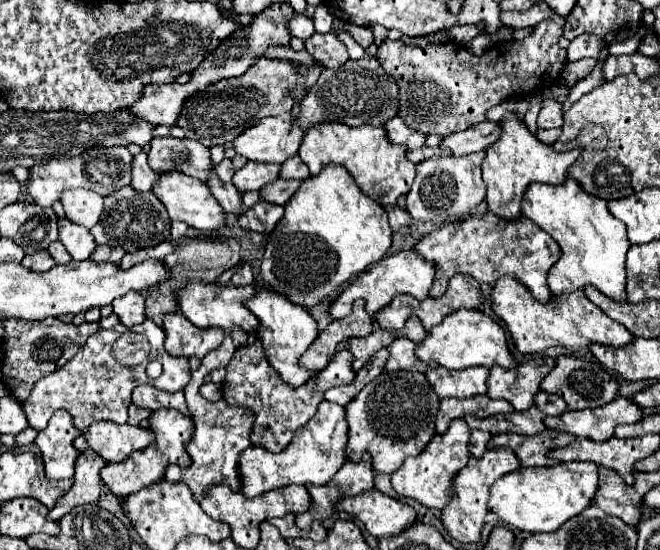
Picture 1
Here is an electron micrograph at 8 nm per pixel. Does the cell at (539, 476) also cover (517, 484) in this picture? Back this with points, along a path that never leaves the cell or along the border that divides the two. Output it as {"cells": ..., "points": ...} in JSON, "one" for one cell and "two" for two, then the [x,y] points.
{"cells":"one","points":[[529,484]]}

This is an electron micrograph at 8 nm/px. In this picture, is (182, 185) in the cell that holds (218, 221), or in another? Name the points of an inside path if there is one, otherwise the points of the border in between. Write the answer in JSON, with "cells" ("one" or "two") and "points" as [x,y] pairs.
{"cells":"one","points":[[212,222]]}

